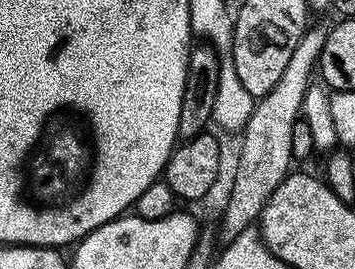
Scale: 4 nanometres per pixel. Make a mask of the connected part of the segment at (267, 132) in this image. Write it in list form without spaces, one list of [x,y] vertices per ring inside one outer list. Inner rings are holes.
[[[307,28],[306,34],[300,39],[300,43],[296,43],[296,51],[292,51],[292,59],[288,59],[288,67],[284,67],[284,75],[280,75],[276,87],[272,87],[272,91],[268,91],[268,95],[257,98],[252,115],[241,130],[242,150],[238,153],[238,166],[234,169],[234,178],[230,181],[230,198],[227,199],[226,210],[222,213],[222,233],[220,229],[220,237],[223,242],[225,242],[224,240],[236,240],[253,221],[255,224],[261,218],[268,199],[272,199],[272,191],[276,191],[276,187],[280,187],[280,183],[292,171],[290,161],[295,160],[292,151],[292,127],[296,127],[296,123],[303,116],[302,104],[304,103],[305,93],[312,84],[310,76],[315,76],[318,68],[318,57],[322,53],[322,48],[326,42],[326,34],[327,30],[325,28]]]

